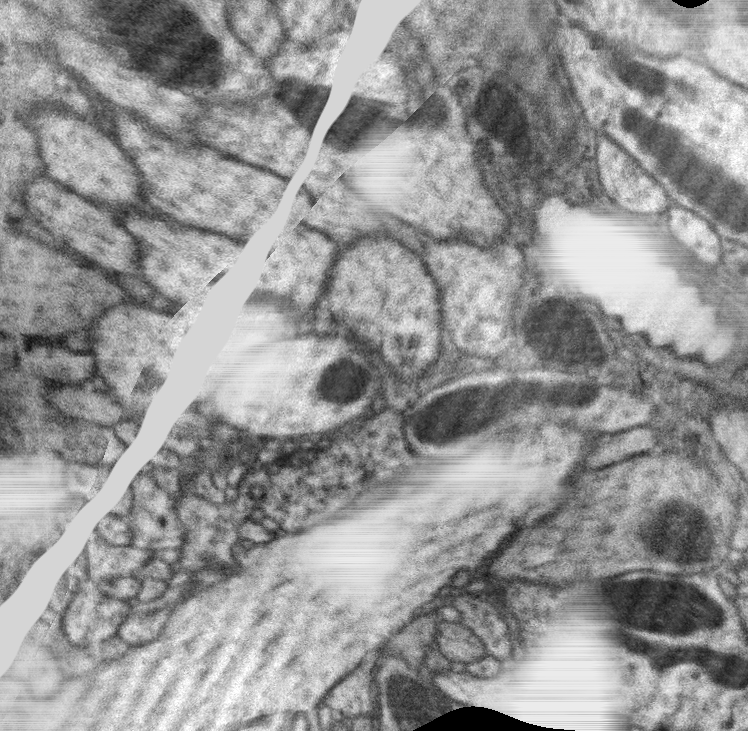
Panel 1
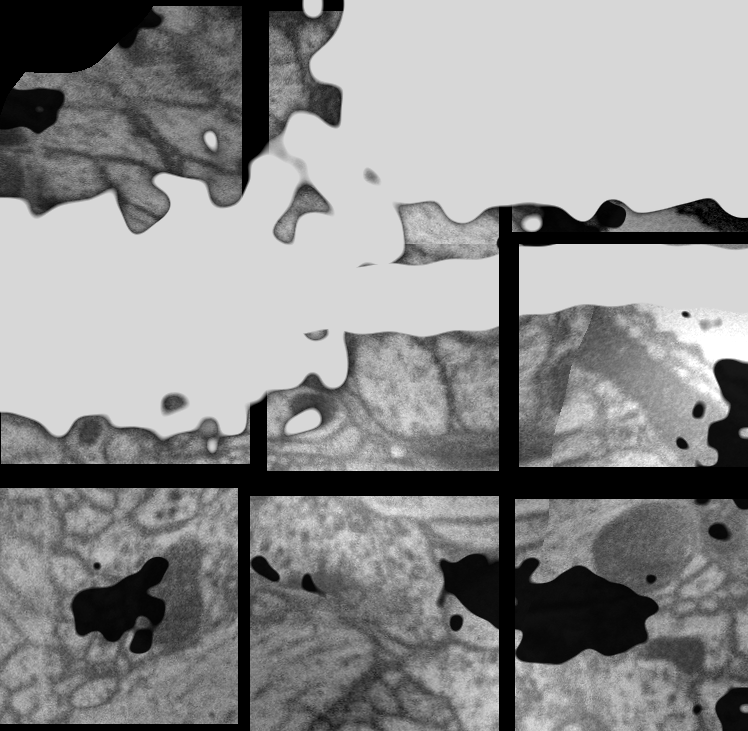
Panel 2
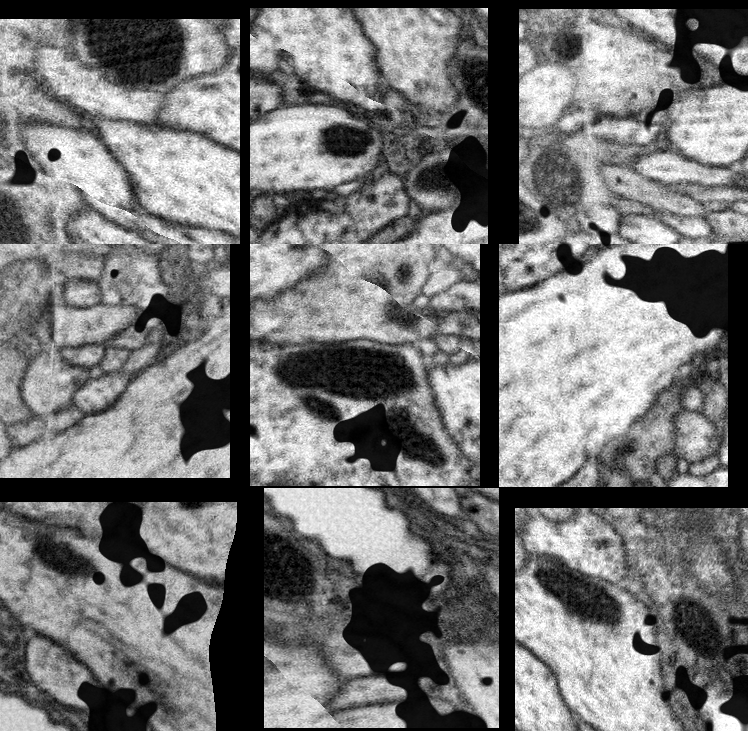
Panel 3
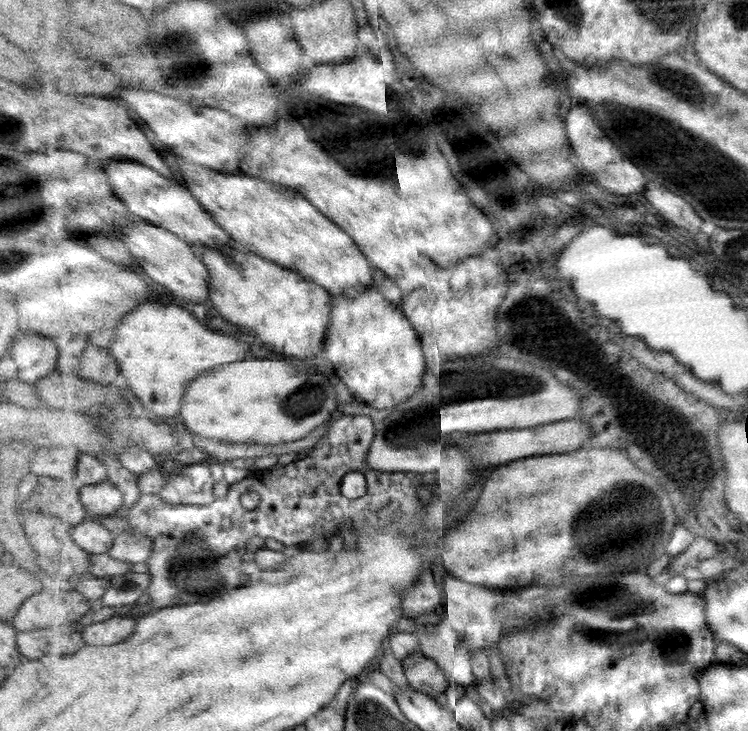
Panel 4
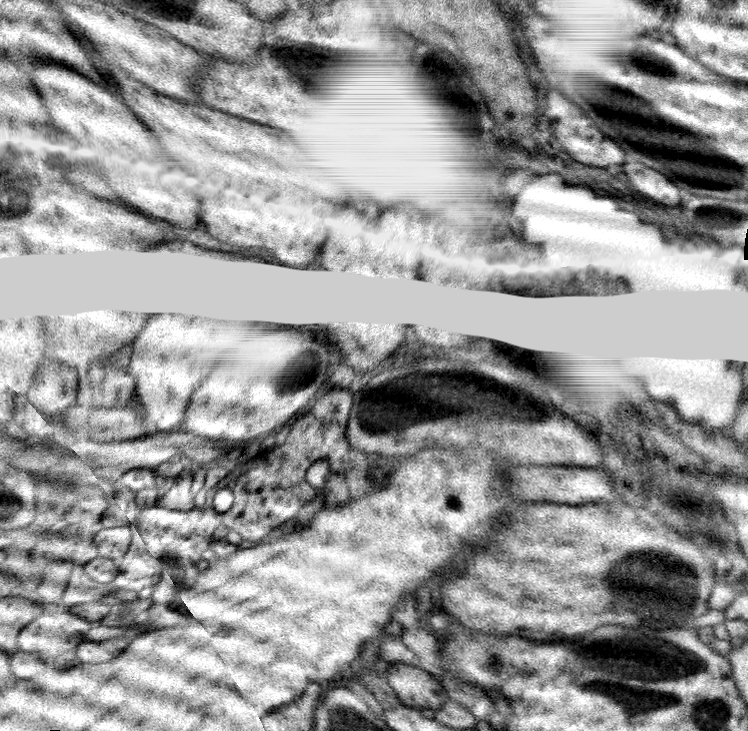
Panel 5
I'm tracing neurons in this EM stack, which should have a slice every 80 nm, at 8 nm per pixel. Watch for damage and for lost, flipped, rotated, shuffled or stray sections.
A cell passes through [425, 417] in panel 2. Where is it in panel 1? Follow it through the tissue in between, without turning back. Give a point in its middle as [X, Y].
[382, 287]

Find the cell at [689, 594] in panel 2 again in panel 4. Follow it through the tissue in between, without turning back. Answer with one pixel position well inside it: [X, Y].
[703, 549]

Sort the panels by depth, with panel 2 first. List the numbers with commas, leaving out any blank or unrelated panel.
2, 4, 5, 1, 3

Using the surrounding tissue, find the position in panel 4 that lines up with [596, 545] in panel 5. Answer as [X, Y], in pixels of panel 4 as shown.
[580, 488]

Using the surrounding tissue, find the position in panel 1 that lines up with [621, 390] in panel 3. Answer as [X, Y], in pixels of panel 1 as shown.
[392, 605]

